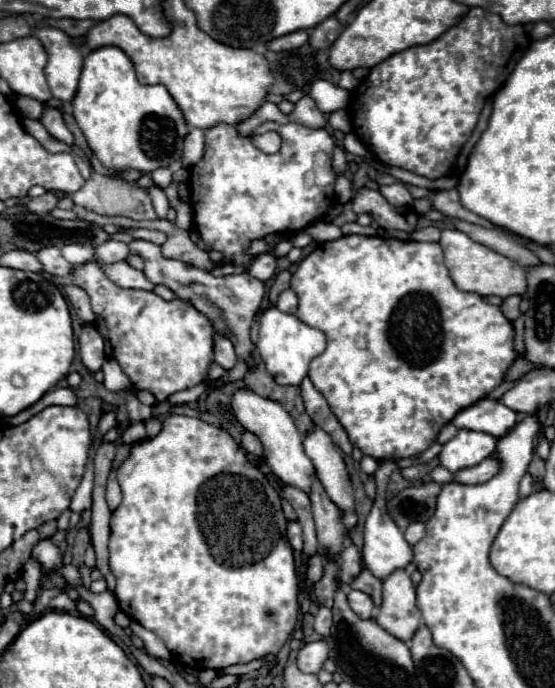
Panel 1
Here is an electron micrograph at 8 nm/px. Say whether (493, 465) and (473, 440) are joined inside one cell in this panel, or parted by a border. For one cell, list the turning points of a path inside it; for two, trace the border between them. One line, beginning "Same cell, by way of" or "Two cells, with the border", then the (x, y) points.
Two cells, with the border (454, 474), (462, 469), (474, 467), (474, 465), (478, 465), (478, 463), (481, 463), (488, 457), (495, 456)

